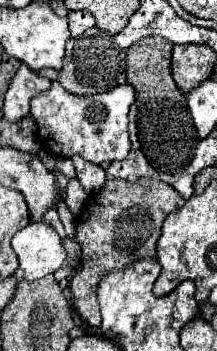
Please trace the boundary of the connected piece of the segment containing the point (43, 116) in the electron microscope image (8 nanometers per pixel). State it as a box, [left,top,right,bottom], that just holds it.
[30,82,136,164]

